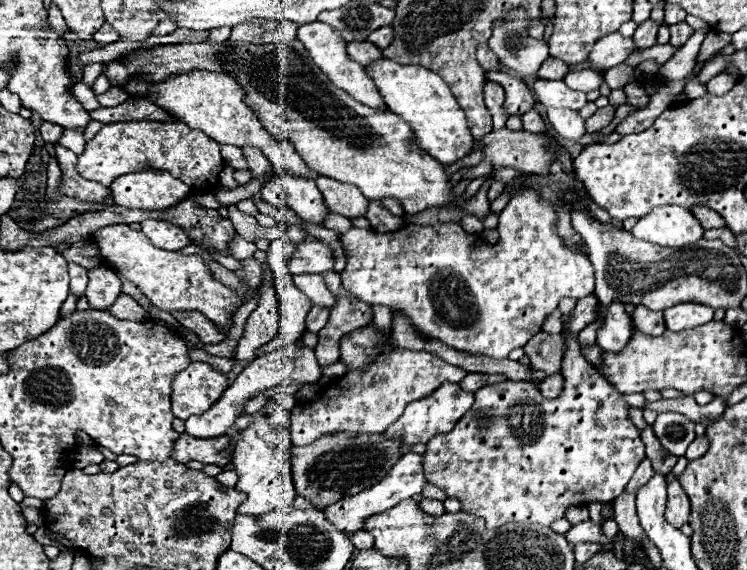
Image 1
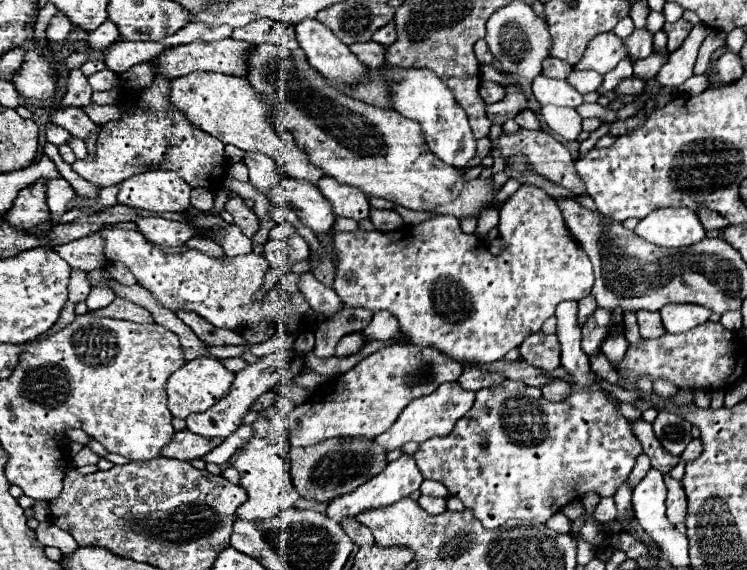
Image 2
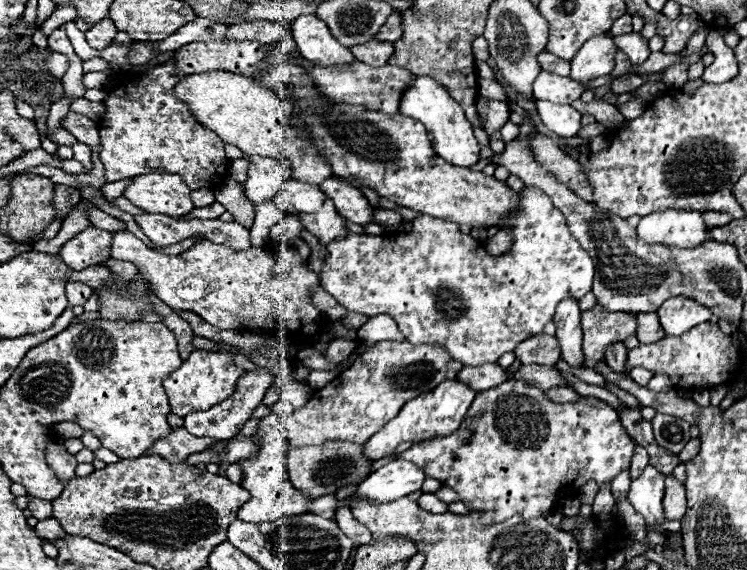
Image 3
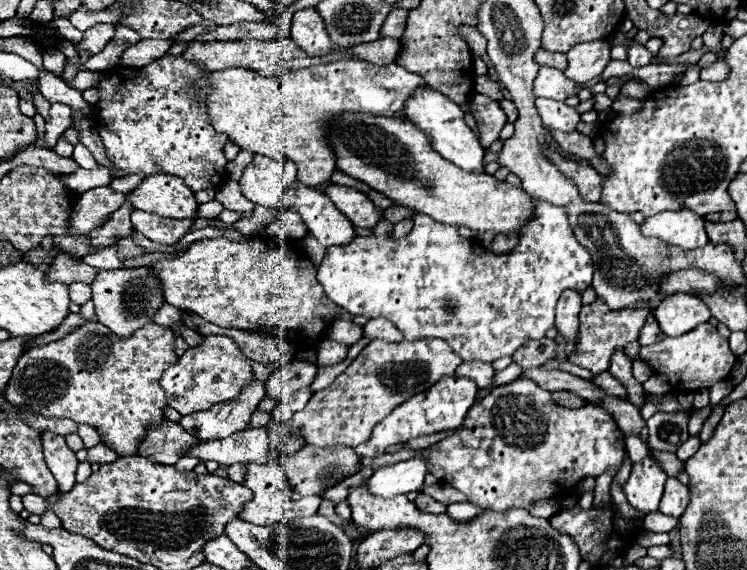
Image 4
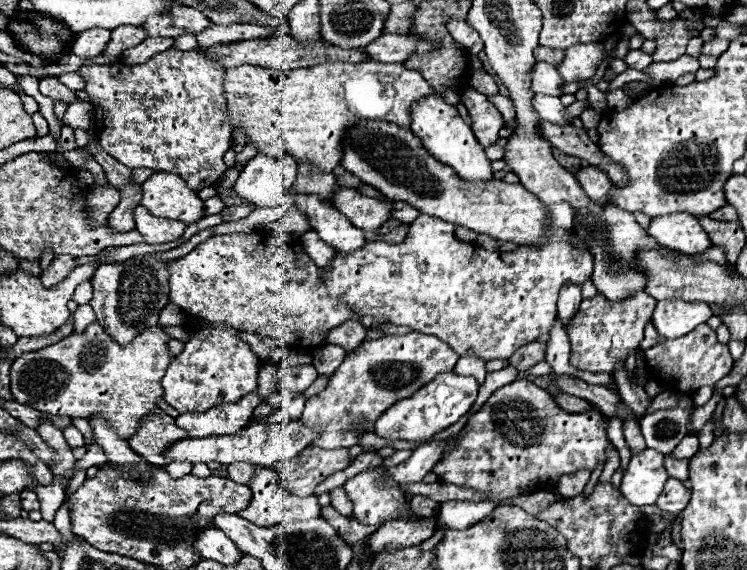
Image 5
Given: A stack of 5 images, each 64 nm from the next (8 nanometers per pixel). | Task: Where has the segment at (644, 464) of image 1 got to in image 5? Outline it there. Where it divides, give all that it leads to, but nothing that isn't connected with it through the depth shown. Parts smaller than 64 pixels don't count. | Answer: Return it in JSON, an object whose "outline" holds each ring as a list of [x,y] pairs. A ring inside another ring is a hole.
{"outline":[[[634,420],[624,422],[624,436],[626,436],[626,444],[630,446],[632,454],[640,454],[640,450],[646,448],[646,442],[640,434],[640,426]]]}

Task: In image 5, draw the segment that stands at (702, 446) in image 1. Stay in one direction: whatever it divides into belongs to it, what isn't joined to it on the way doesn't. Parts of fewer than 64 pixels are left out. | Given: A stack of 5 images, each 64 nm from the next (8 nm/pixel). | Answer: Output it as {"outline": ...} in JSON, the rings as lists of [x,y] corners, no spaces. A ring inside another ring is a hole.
{"outline":[[[686,436],[682,442],[680,442],[680,446],[676,446],[676,450],[672,452],[672,456],[674,458],[678,458],[678,460],[684,460],[684,458],[692,458],[696,452],[698,452],[698,436]]]}

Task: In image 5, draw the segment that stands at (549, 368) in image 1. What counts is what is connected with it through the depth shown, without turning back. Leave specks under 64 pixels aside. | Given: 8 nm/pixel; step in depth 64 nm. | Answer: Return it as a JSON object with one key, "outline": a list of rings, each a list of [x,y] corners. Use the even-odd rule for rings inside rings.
{"outline":[[[530,342],[528,346],[522,346],[520,350],[516,350],[516,354],[508,358],[508,362],[510,366],[526,372],[544,358],[546,358],[546,342]]]}

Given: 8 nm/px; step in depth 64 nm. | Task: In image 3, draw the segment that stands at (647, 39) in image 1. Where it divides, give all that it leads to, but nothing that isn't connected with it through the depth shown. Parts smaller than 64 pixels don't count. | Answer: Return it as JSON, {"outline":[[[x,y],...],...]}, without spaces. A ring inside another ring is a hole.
{"outline":[[[632,32],[632,34],[624,34],[624,36],[616,36],[614,38],[616,46],[630,58],[632,64],[642,64],[648,56],[648,40],[642,38],[640,32]]]}

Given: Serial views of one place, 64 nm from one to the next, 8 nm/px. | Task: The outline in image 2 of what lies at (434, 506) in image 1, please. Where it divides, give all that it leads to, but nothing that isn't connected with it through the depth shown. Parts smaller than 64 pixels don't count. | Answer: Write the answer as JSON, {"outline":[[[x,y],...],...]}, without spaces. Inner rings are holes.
{"outline":[[[420,496],[418,504],[422,506],[422,510],[426,510],[428,514],[442,514],[446,512],[446,500],[444,498],[430,498],[430,496]]]}

